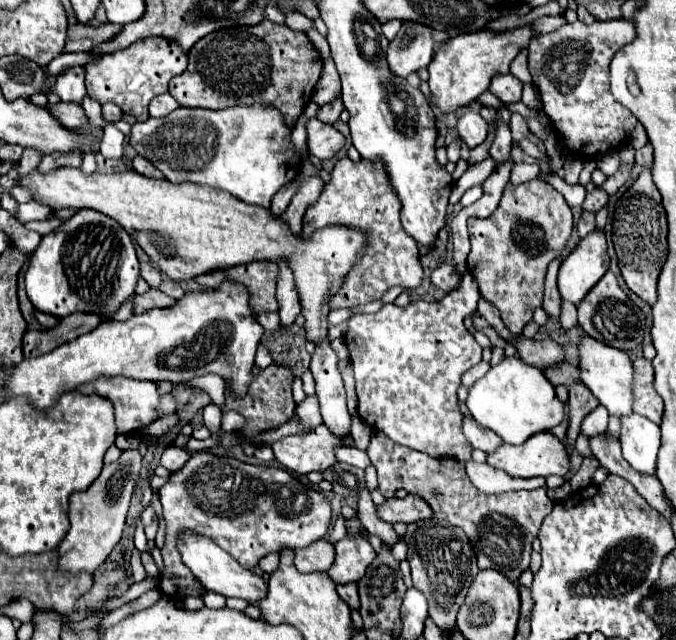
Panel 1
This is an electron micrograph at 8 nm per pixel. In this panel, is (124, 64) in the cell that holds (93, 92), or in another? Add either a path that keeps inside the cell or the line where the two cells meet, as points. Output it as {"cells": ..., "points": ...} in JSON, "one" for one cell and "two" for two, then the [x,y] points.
{"cells":"one","points":[[113,93]]}

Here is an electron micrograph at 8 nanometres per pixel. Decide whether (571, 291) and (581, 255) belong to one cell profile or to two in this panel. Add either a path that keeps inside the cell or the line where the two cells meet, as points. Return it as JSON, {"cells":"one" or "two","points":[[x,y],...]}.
{"cells":"one","points":[[577,273]]}

